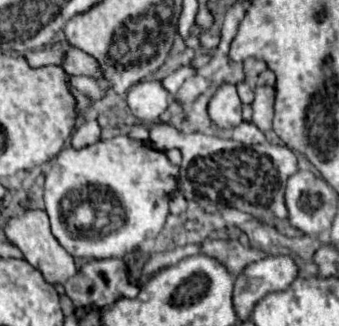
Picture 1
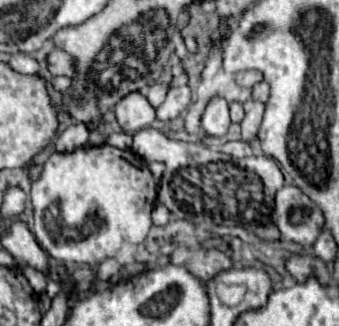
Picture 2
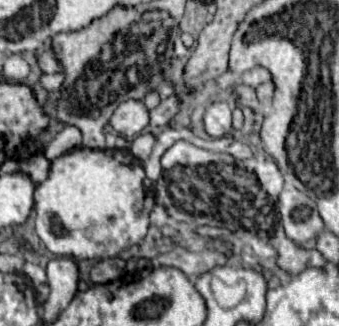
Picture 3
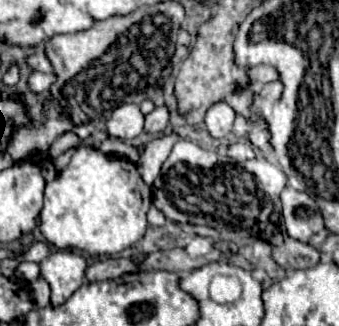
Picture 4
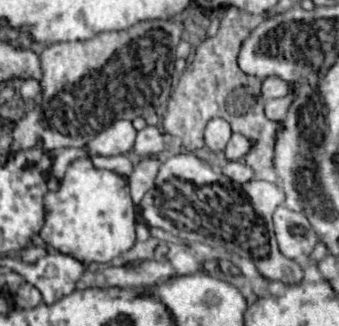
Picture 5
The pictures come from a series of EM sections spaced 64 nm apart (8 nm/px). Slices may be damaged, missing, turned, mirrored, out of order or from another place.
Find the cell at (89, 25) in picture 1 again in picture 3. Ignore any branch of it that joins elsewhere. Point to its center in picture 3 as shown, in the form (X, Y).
(122, 56)

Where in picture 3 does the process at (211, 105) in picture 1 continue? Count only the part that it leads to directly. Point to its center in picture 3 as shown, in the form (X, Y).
(218, 118)

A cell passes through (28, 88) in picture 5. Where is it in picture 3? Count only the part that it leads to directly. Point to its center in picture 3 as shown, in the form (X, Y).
(53, 83)

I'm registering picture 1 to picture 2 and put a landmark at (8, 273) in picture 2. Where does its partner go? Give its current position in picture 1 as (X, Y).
(26, 271)

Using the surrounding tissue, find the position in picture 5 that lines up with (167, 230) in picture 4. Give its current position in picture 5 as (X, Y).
(158, 242)

